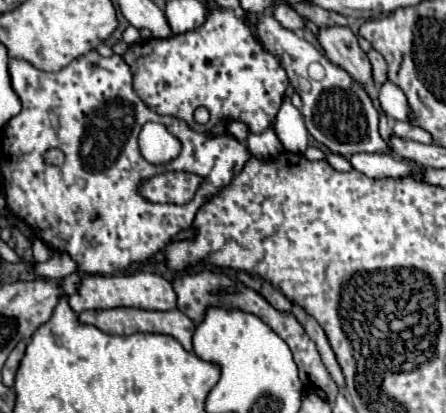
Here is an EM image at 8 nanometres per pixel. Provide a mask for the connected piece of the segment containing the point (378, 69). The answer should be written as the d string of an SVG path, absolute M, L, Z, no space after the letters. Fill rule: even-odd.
M370 50L368 58L370 58L370 64L372 64L372 78L374 78L376 86L382 86L386 82L386 60L376 50Z

